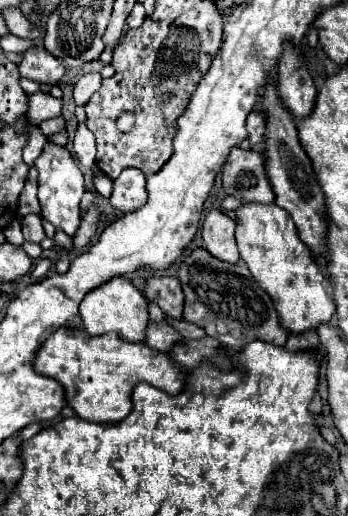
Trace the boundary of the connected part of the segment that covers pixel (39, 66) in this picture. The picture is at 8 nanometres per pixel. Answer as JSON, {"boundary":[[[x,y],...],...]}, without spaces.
{"boundary":[[[33,48],[25,52],[19,64],[19,72],[23,78],[29,78],[33,82],[55,86],[65,74],[65,66],[61,64],[61,60],[55,60],[55,56],[51,56],[47,50]]]}

